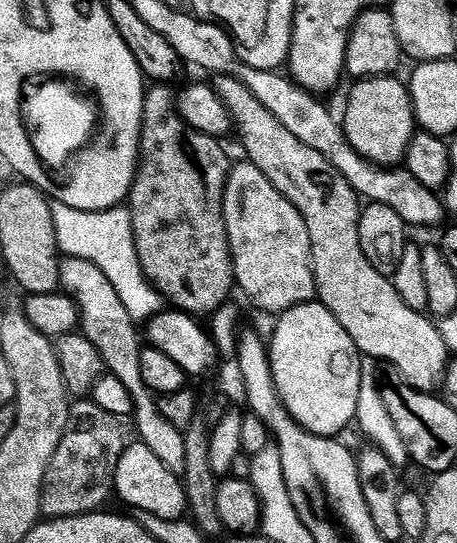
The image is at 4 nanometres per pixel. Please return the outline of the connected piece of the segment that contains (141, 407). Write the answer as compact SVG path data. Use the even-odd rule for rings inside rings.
M62 258L59 262L59 277L60 290L70 295L77 306L81 334L95 345L108 374L119 377L131 397L131 420L133 419L134 425L137 426L136 438L145 443L147 449L151 449L151 453L155 453L155 457L159 457L159 461L163 461L163 465L171 469L171 473L180 477L183 474L182 428L171 425L171 421L163 417L153 392L147 389L147 385L143 385L143 376L139 374L139 353L143 339L139 334L138 324L131 317L131 313L127 313L123 301L119 301L115 285L111 285L111 281L103 277L103 269L86 259Z

